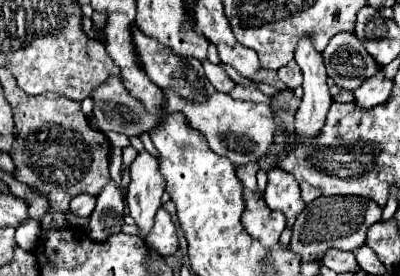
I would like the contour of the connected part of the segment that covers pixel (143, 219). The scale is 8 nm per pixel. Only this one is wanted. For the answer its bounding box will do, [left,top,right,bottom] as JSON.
[126,150,166,238]

